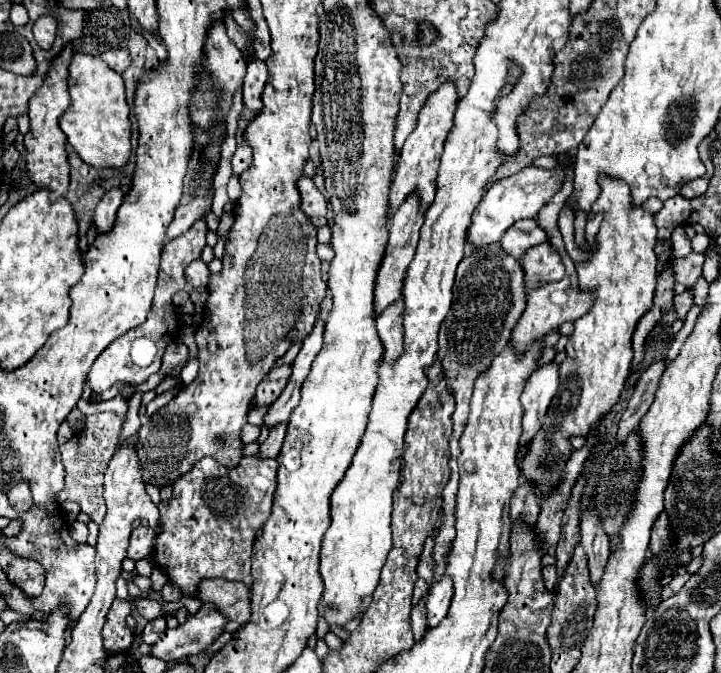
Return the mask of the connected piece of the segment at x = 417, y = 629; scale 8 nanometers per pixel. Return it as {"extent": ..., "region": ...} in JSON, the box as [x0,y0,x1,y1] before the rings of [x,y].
{"extent":[410,602,426,642],"region":[[[420,602],[416,608],[412,608],[412,614],[410,614],[410,620],[412,620],[412,634],[414,634],[414,640],[420,642],[424,632],[426,632],[426,618],[424,618],[424,604]]]}

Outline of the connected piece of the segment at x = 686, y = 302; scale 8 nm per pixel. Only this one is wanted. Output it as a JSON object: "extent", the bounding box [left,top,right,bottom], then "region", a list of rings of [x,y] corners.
{"extent":[674,292,692,320],"region":[[[682,292],[678,296],[674,296],[674,310],[676,310],[676,316],[680,320],[686,318],[690,308],[692,308],[692,294],[690,292]]]}

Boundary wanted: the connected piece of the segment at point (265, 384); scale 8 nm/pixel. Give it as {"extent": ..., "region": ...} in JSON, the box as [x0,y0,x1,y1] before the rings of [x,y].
{"extent":[254,380,288,406],"region":[[[262,380],[262,382],[260,382],[260,386],[258,386],[258,390],[256,390],[254,402],[256,402],[258,406],[264,406],[264,404],[272,404],[272,402],[274,402],[274,400],[280,396],[280,392],[284,390],[286,382],[288,382],[288,380],[276,380],[276,382],[270,382],[270,380]]]}

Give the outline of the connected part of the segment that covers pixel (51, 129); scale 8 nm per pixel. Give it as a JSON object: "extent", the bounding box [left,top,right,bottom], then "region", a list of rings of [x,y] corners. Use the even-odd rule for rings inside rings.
{"extent":[24,44,74,200],"region":[[[66,44],[66,48],[50,62],[50,72],[46,72],[44,84],[34,92],[30,98],[30,130],[24,136],[24,146],[26,146],[26,174],[32,178],[42,188],[52,190],[50,200],[56,200],[66,194],[68,190],[68,174],[70,174],[70,164],[68,164],[68,152],[66,152],[66,136],[58,126],[60,116],[66,112],[70,106],[70,96],[68,96],[68,64],[74,54],[74,46]]]}

